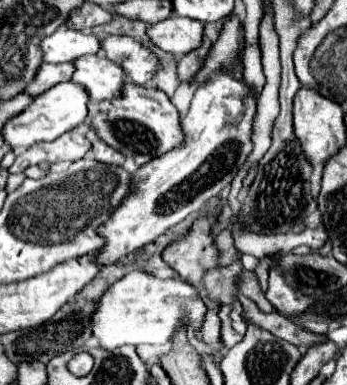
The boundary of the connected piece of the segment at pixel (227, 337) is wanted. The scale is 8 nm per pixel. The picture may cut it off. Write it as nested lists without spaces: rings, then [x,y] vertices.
[[[223,305],[218,314],[221,320],[221,341],[222,345],[224,345],[226,349],[234,347],[236,343],[240,343],[240,341],[243,339],[243,336],[237,334],[236,331],[232,328],[229,316],[230,311],[230,305]]]

